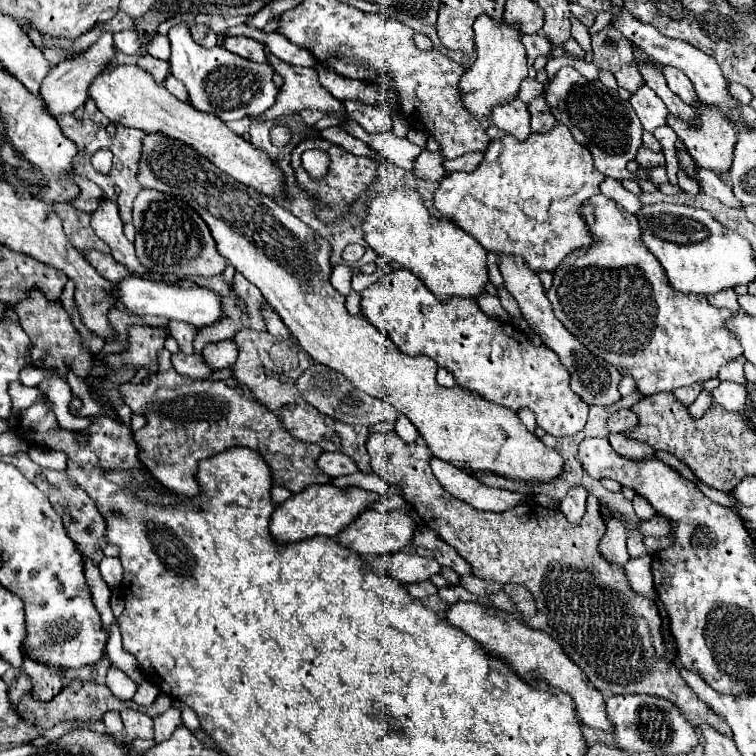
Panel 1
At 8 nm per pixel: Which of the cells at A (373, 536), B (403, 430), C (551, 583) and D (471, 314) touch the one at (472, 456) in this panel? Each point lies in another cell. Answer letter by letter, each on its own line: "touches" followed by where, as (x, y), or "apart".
A: apart
B: touches (412, 422)
C: touches (427, 445)
D: touches (395, 344)

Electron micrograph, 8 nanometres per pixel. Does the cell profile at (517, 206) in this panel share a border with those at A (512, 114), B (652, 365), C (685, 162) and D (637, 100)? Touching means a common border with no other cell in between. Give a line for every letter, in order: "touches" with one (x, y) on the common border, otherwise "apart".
A: touches (517, 138)
B: touches (589, 229)
C: apart
D: apart

